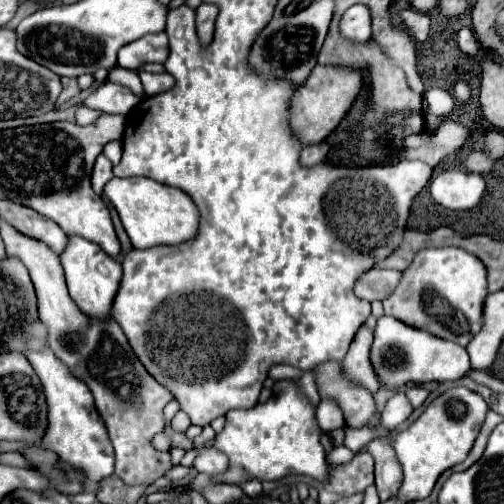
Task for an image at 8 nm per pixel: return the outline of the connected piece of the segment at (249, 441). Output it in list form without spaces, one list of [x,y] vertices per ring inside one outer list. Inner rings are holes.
[[[284,380],[276,394],[272,394],[268,402],[254,406],[250,410],[230,410],[226,414],[226,426],[220,434],[216,434],[216,444],[220,452],[224,452],[230,458],[230,470],[224,476],[214,476],[214,482],[226,482],[226,484],[240,484],[252,476],[258,480],[276,480],[290,475],[307,475],[320,481],[324,481],[328,473],[326,454],[320,443],[322,430],[318,426],[318,420],[314,418],[314,406],[310,400],[300,392],[298,382]]]

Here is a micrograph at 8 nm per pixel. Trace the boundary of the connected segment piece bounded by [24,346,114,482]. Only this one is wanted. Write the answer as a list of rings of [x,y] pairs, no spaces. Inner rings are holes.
[[[48,346],[42,352],[28,350],[24,354],[40,376],[48,402],[48,430],[42,438],[42,446],[54,450],[66,464],[74,470],[82,470],[88,478],[94,478],[94,482],[102,482],[114,472],[114,448],[110,446],[106,426],[94,408],[94,398],[88,386],[74,378]]]

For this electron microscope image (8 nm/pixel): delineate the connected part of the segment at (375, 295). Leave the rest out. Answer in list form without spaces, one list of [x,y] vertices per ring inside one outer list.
[[[374,268],[366,272],[362,278],[358,278],[354,286],[354,294],[362,300],[374,302],[374,300],[386,300],[394,288],[400,282],[400,272],[398,270],[382,270]]]

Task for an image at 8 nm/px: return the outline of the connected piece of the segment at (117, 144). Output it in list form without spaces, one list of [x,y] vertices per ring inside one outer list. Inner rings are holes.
[[[122,140],[108,142],[108,144],[104,146],[104,156],[106,156],[112,164],[118,164],[120,158],[122,158]]]

